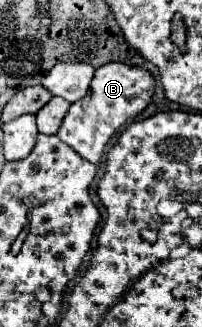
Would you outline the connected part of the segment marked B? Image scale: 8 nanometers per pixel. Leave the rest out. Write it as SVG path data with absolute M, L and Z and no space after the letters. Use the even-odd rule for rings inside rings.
M111 62L107 66L101 66L95 70L95 78L89 86L87 96L69 106L69 112L63 118L63 124L57 136L65 144L69 144L81 158L93 164L99 164L103 148L107 146L107 140L129 118L135 118L149 104L153 88L155 88L153 76L145 68L129 66L121 62Z

